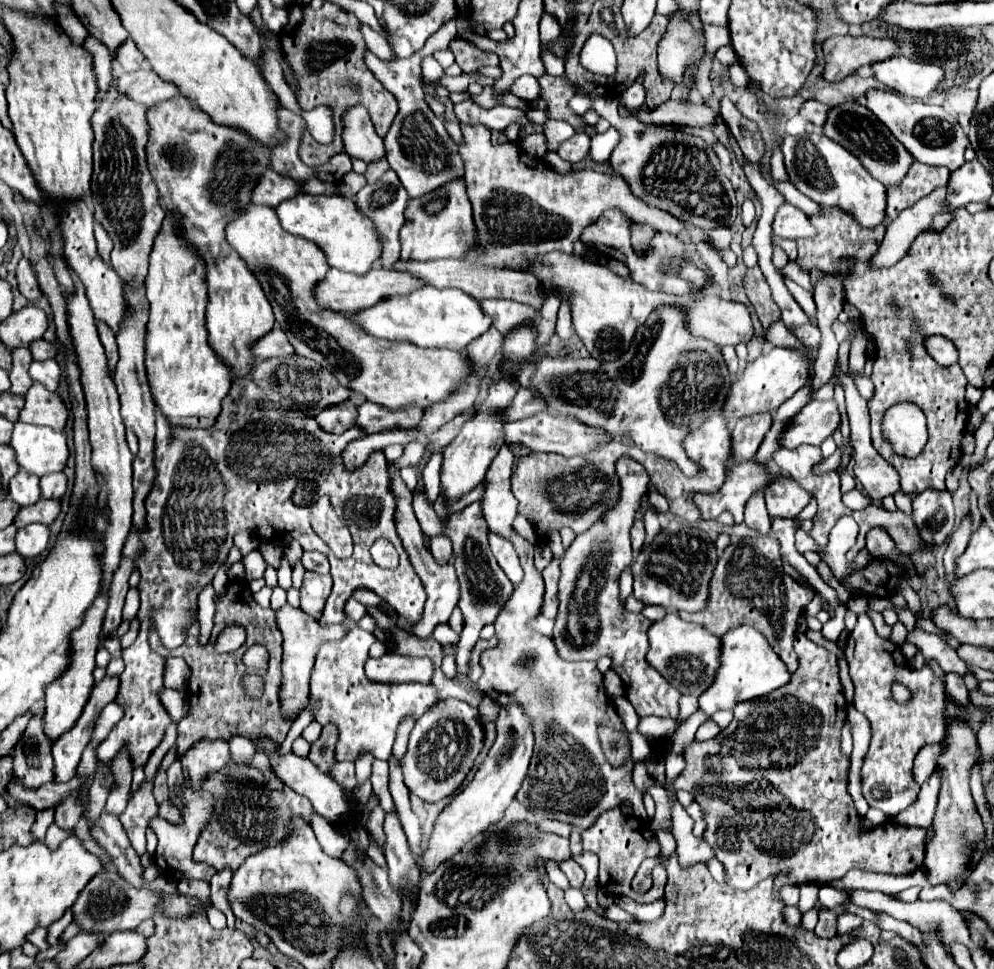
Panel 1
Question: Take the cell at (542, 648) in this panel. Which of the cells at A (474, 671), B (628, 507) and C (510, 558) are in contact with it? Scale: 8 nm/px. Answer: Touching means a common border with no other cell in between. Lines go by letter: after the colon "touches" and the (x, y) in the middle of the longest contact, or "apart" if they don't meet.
A: touches (480, 666)
B: touches (566, 659)
C: touches (515, 551)

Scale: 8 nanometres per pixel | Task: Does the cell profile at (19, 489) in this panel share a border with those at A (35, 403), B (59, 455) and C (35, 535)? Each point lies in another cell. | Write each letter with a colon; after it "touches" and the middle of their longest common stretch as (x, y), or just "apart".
A: apart
B: touches (30, 472)
C: apart

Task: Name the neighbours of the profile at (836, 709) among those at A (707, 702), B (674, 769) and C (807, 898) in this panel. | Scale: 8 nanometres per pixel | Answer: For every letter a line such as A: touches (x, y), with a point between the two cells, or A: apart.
A: touches (764, 695)
B: touches (683, 768)
C: touches (808, 883)

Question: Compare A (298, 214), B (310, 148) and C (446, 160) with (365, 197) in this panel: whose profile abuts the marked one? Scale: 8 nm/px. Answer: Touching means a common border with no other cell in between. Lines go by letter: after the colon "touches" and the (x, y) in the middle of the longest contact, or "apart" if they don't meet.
A: touches (373, 225)
B: apart
C: touches (400, 181)

